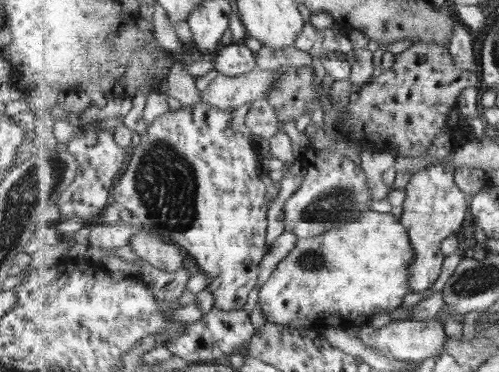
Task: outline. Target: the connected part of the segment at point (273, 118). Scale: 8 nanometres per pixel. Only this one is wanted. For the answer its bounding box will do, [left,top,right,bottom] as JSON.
[246,97,283,140]

